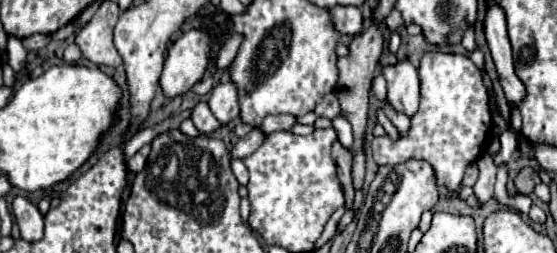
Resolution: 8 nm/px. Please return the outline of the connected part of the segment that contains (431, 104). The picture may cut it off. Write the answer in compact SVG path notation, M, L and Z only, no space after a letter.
M426 53L418 67L420 73L420 111L410 119L412 127L408 137L400 137L396 143L390 141L390 137L374 137L372 139L372 153L378 165L398 165L406 163L408 159L424 159L432 165L432 169L438 173L436 183L440 187L448 189L450 199L458 199L458 193L462 189L462 177L470 163L474 163L476 157L482 155L482 149L490 137L492 131L492 113L488 107L488 93L480 77L480 69L470 61L468 55L460 53Z

